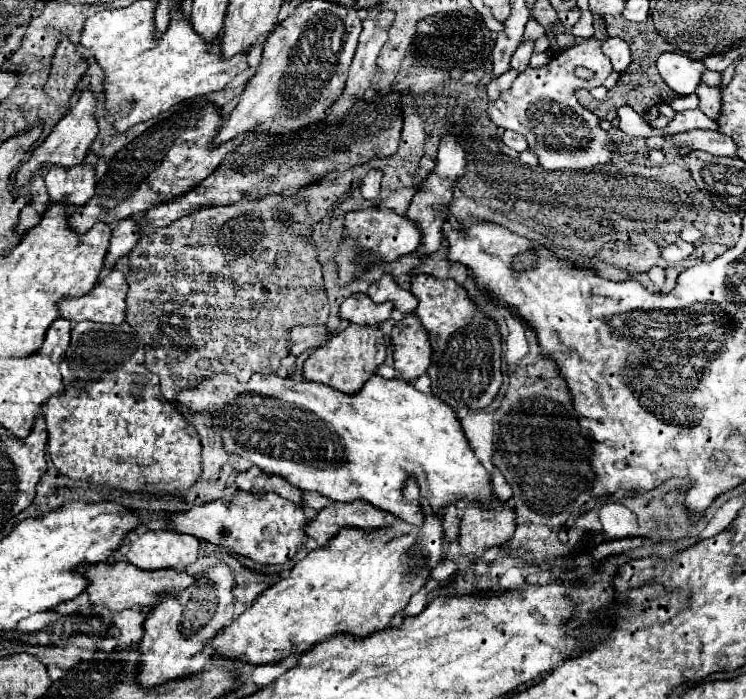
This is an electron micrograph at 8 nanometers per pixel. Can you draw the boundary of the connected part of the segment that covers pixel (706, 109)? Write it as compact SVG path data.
M699 83L697 87L697 97L699 97L699 109L711 117L711 119L717 119L719 115L719 109L721 109L721 85L717 87L709 87L705 83Z

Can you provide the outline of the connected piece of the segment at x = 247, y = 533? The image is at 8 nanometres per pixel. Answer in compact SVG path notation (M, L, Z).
M277 493L265 495L237 495L237 499L217 499L199 507L191 507L185 513L169 517L175 531L195 535L201 541L221 545L235 555L249 557L261 565L281 565L295 557L305 543L307 517L303 507L289 503Z

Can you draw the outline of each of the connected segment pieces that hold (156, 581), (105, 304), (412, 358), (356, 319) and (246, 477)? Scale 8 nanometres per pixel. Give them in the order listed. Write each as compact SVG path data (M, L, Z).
M99 563L99 565L83 565L79 567L79 573L89 581L87 593L91 595L91 605L101 605L111 611L123 611L131 609L135 605L139 607L153 607L159 597L169 593L179 593L193 585L197 581L195 575L189 575L185 571L177 569L157 569L157 571L143 571L137 569L131 563Z
M117 269L109 271L105 279L89 291L89 295L77 299L63 299L59 309L61 317L79 323L79 321L95 321L95 323L123 323L125 321L125 295L127 281L125 275Z
M405 315L405 319L393 327L391 343L395 377L403 381L415 381L427 373L433 349L429 347L429 335L421 327L417 315Z
M355 293L341 303L339 317L349 323L375 327L375 325L387 321L391 317L391 311L393 311L393 303L377 305L365 293Z
M251 467L249 471L239 473L237 479L235 479L235 483L237 483L239 489L243 489L243 491L255 491L255 493L259 493L259 491L253 487L253 479L259 477L259 475L263 475L263 471L261 471L259 467Z

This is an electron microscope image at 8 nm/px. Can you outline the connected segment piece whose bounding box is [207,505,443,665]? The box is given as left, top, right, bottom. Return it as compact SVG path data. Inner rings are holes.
M423 505L423 507L425 507L425 523L423 523L421 527L413 527L413 525L409 525L409 523L397 519L391 527L385 527L385 531L367 533L367 531L357 531L357 529L349 529L349 527L343 529L343 531L339 531L325 547L311 551L305 559L301 559L301 561L291 569L291 573L289 573L285 579L281 579L281 581L275 583L273 587L267 587L267 589L251 603L251 607L247 607L239 617L235 617L227 627L223 627L223 629L217 633L217 637L215 637L213 641L207 643L207 645L211 645L213 655L225 657L225 659L245 661L245 663L251 663L251 665L267 665L267 663L279 663L279 661L283 661L283 659L287 659L289 655L295 655L295 653L305 653L305 651L309 651L313 645L319 645L319 643L327 641L327 639L333 637L333 635L351 635L351 637L355 637L355 639L365 639L365 637L369 637L369 635L373 635L373 633L377 633L377 631L383 631L383 629L387 627L387 623L393 619L393 615L405 609L405 605L409 603L411 595L417 593L417 591L425 585L425 581L429 579L429 571L439 563L441 553L443 553L443 525L441 525L439 517L437 517L433 511L429 511L427 505Z

